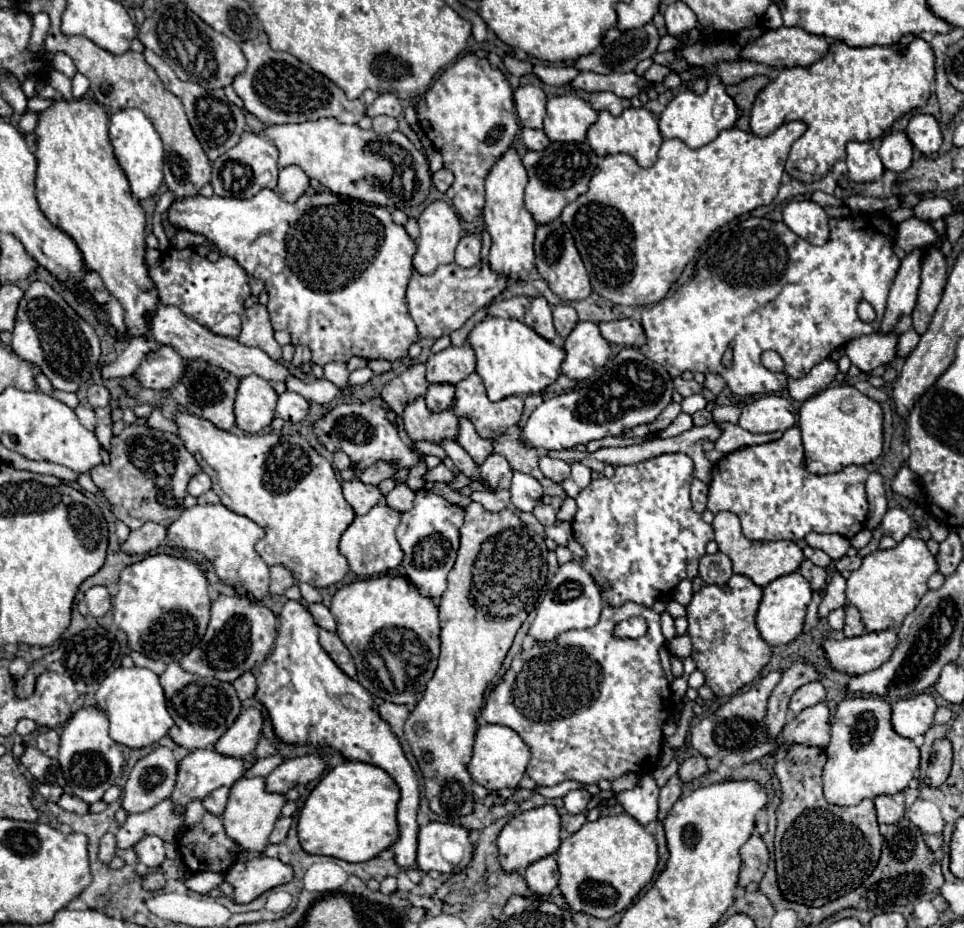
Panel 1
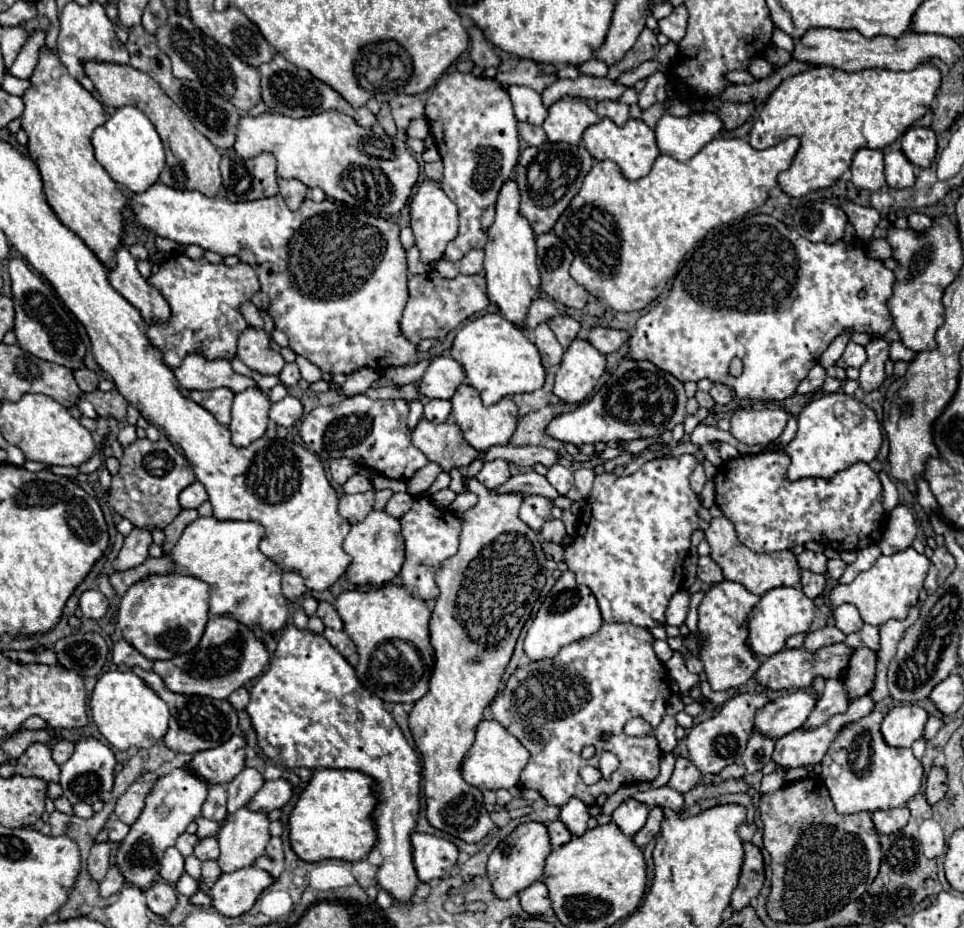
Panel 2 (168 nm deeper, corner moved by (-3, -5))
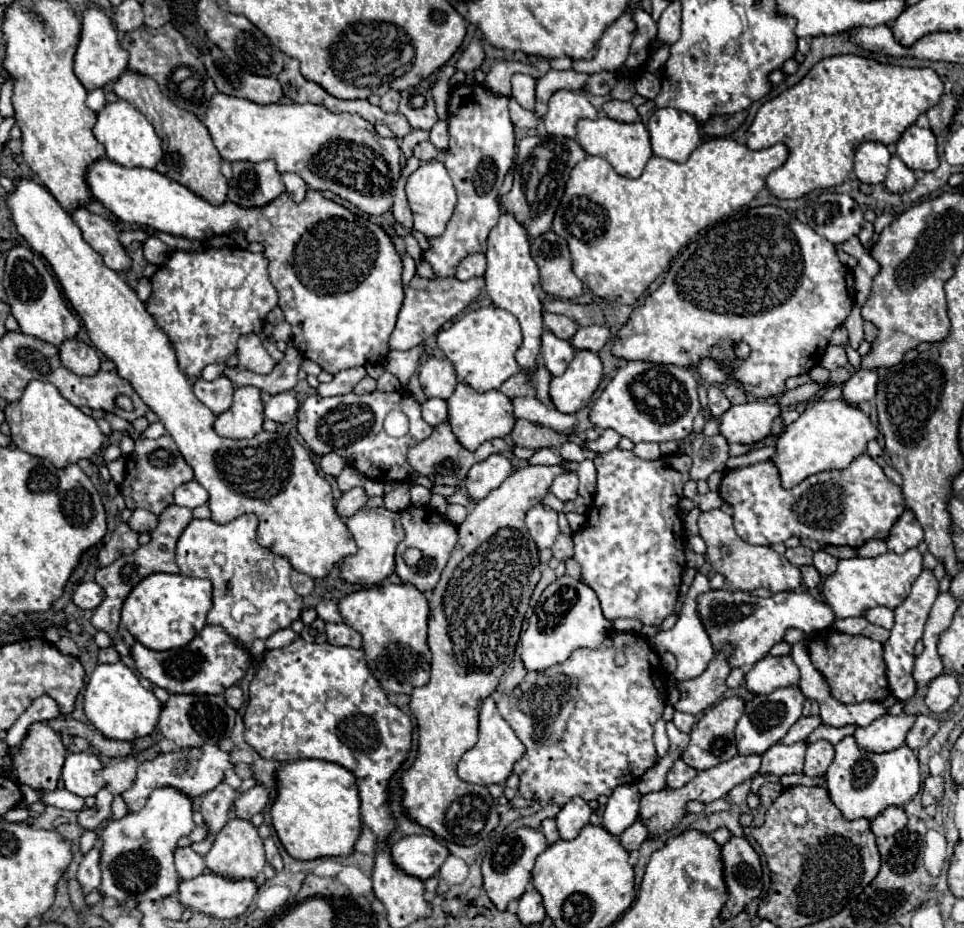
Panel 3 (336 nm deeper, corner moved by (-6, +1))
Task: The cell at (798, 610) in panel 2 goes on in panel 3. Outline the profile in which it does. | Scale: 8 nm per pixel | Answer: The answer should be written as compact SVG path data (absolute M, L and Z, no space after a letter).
M710 589L698 595L696 601L698 601L700 621L714 649L720 651L726 643L732 645L734 653L728 657L730 667L754 665L758 659L768 655L774 643L784 639L784 633L790 627L802 629L804 633L814 633L814 631L826 631L834 623L834 613L826 603L816 601L810 593L798 593L798 591L782 591L774 593L768 599L762 599L744 591Z

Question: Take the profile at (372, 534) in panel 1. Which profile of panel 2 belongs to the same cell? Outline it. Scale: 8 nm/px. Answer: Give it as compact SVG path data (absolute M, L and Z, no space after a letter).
M371 511L361 523L351 525L351 531L343 541L343 549L353 557L345 573L353 585L385 585L401 571L403 565L405 543L401 535L401 523L397 517L391 517L385 511Z

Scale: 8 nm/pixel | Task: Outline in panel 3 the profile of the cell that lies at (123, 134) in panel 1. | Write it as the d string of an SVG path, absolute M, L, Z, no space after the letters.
M124 99L108 103L98 113L94 137L106 147L106 157L118 165L124 165L124 167L154 169L158 159L162 159L162 143L160 143L154 127L150 127L148 119Z

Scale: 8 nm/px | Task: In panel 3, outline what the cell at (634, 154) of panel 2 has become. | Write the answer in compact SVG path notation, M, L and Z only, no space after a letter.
M598 117L598 119L580 119L576 125L576 141L580 143L580 147L588 153L588 155L598 155L604 157L618 175L622 177L630 177L636 179L638 175L642 175L644 165L648 163L648 159L652 157L650 151L650 133L646 131L644 123L636 121L636 123L618 123L610 117Z

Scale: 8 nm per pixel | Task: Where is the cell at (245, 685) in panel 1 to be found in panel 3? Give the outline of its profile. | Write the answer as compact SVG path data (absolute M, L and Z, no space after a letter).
M238 685L228 687L226 693L224 693L224 697L226 697L226 703L228 703L232 709L240 709L242 703L244 703L244 693L242 693L242 689L240 689Z

